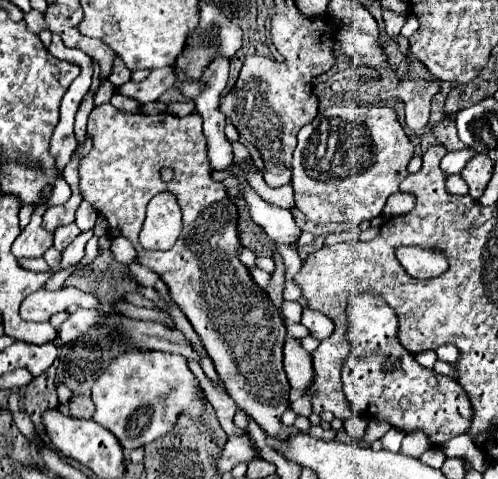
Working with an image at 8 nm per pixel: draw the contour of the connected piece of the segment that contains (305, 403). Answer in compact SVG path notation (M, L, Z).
M305 393L301 398L297 399L296 402L294 402L294 410L296 410L296 414L298 414L298 416L308 418L308 416L312 414L310 395Z

